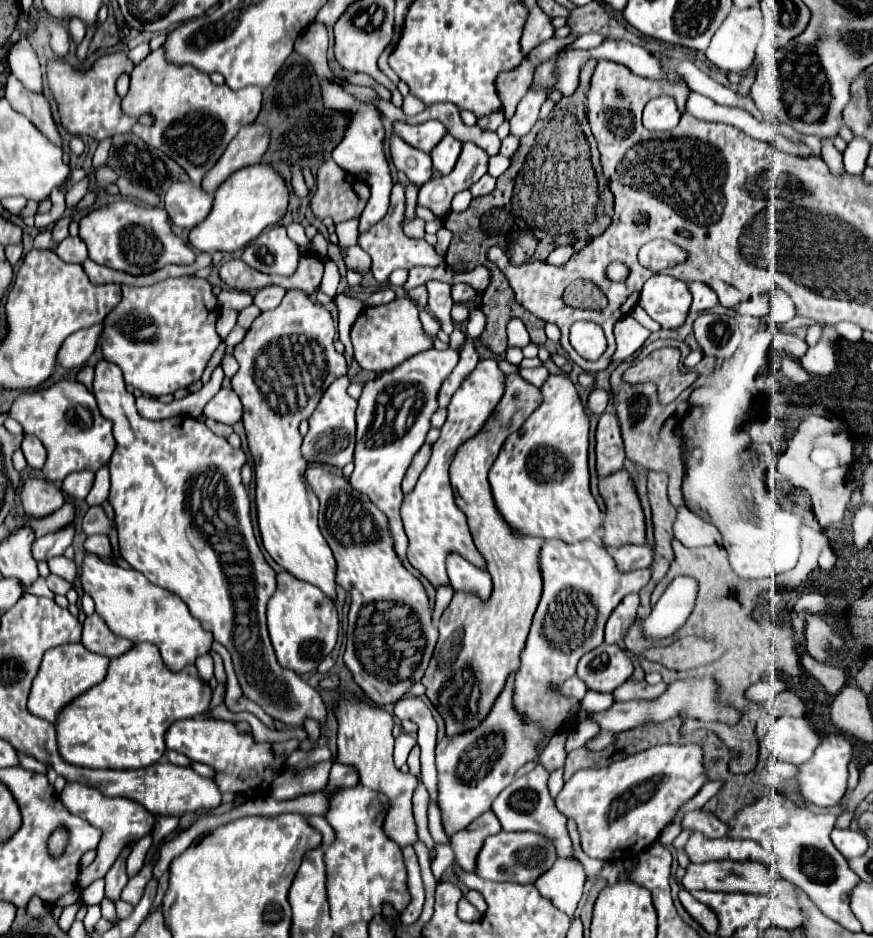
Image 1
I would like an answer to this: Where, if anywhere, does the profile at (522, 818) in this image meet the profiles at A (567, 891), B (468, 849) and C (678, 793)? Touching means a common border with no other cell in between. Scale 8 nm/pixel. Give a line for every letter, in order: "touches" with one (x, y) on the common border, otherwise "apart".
A: touches (567, 857)
B: touches (497, 818)
C: touches (559, 810)

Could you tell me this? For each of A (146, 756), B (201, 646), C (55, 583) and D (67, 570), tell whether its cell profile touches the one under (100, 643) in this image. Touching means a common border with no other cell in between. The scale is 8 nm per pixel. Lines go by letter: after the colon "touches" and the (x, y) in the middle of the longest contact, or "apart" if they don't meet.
A: touches (123, 652)
B: touches (112, 631)
C: apart
D: apart

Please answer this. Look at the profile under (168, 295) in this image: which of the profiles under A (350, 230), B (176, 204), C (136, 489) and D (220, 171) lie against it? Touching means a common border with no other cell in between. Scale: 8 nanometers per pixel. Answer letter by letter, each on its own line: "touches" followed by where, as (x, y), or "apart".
A: apart
B: apart
C: touches (119, 367)
D: apart

